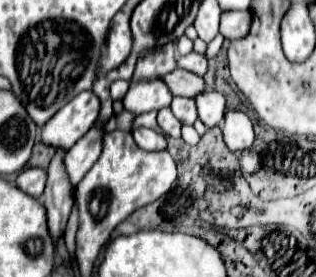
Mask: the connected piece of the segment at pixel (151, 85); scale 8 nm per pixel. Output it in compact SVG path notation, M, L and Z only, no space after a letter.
M159 78L159 80L153 80L153 82L131 84L125 98L123 98L123 106L131 114L139 116L139 114L159 110L159 108L171 104L171 98L173 98L171 90Z

